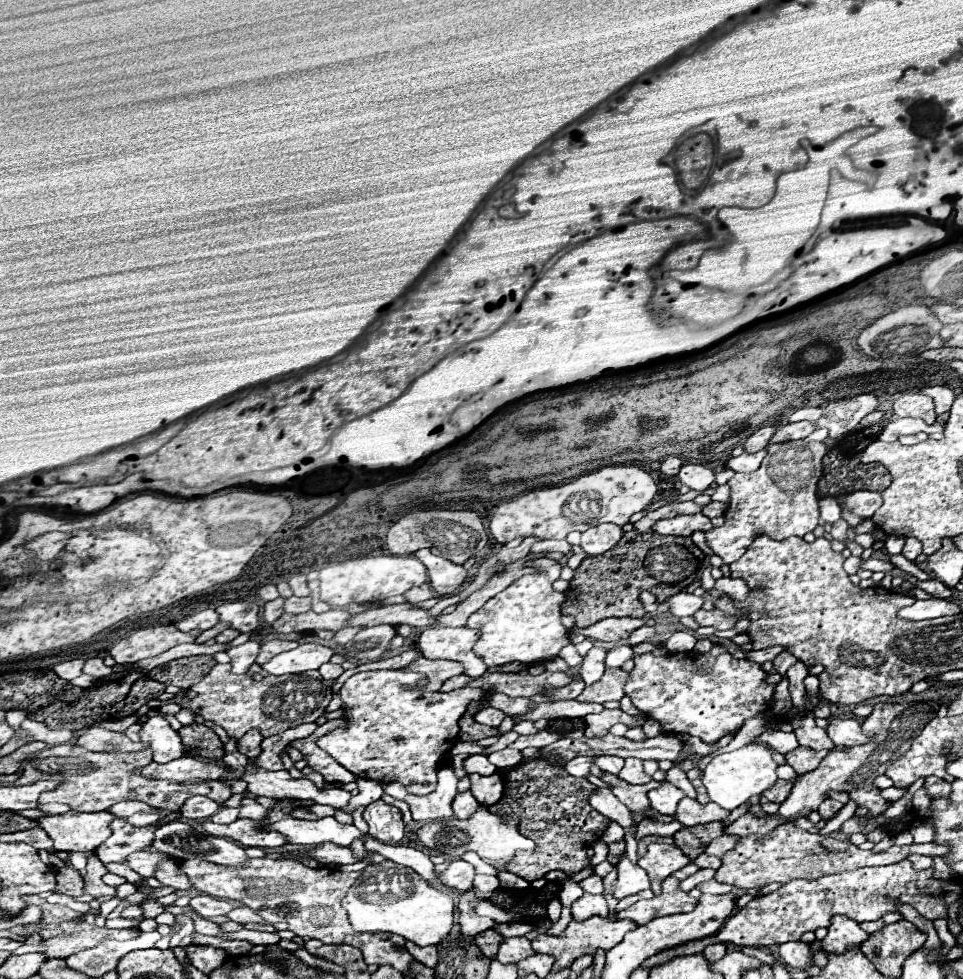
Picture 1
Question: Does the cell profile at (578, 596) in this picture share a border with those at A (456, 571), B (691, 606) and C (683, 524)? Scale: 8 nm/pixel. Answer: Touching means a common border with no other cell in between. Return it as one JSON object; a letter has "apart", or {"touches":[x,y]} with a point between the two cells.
{"A":"apart","B":{"touches":[675,594]},"C":{"touches":[669,534]}}

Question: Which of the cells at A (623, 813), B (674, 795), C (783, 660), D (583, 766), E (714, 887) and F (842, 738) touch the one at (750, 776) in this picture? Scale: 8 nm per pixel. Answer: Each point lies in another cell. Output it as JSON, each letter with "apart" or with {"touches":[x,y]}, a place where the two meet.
{"A":"apart","B":"apart","C":"apart","D":"apart","E":"apart","F":"apart"}

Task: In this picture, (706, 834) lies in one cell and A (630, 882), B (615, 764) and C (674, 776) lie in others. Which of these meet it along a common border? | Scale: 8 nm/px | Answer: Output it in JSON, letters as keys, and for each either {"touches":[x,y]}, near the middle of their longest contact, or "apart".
{"A":"apart","B":"apart","C":"apart"}

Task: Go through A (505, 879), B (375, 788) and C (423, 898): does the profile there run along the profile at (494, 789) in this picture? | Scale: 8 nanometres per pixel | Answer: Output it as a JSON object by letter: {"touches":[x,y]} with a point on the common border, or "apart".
{"A":"apart","B":"apart","C":"apart"}

